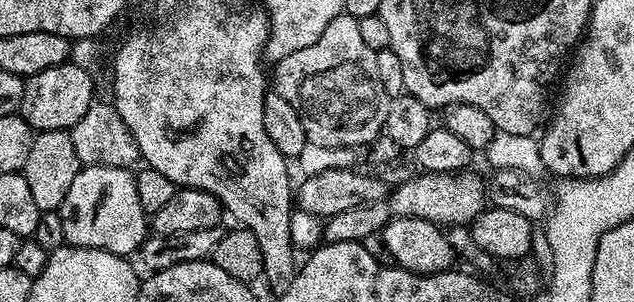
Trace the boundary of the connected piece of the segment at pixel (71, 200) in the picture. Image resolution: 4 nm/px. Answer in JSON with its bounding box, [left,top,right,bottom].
[58,164,150,258]

